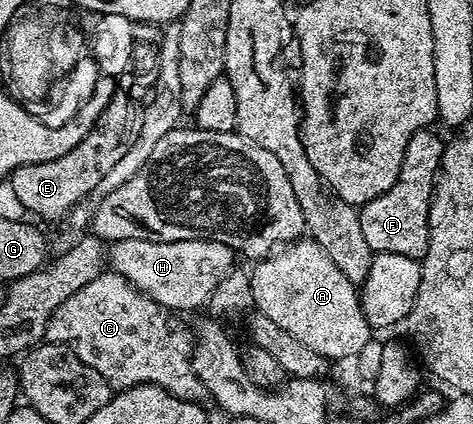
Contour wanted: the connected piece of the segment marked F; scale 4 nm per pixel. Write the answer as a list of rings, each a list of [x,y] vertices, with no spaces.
[[[429,127],[410,135],[406,155],[402,155],[402,171],[398,171],[394,187],[378,195],[378,199],[370,199],[370,203],[359,206],[362,235],[366,243],[370,243],[373,254],[393,253],[420,259],[428,250],[428,212],[446,144],[445,138],[440,138],[434,130]]]

